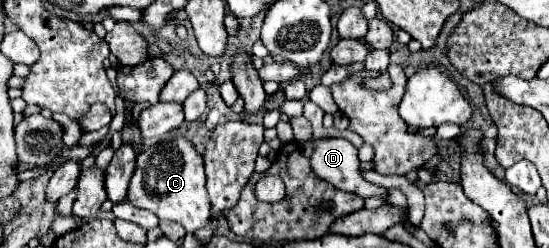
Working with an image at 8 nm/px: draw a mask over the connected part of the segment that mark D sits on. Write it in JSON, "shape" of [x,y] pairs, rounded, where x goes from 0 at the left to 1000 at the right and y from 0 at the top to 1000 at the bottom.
{"shape":[[[566,556],[563,565],[566,597],[570,597],[570,621],[566,621],[566,685],[585,718],[585,726],[596,726],[599,742],[607,742],[610,758],[617,766],[628,766],[628,774],[643,774],[658,798],[676,798],[676,790],[694,790],[694,798],[705,798],[701,782],[701,758],[694,750],[683,750],[683,742],[672,742],[658,718],[654,702],[654,637],[650,637],[650,605],[647,589],[628,565],[628,556]]]}

